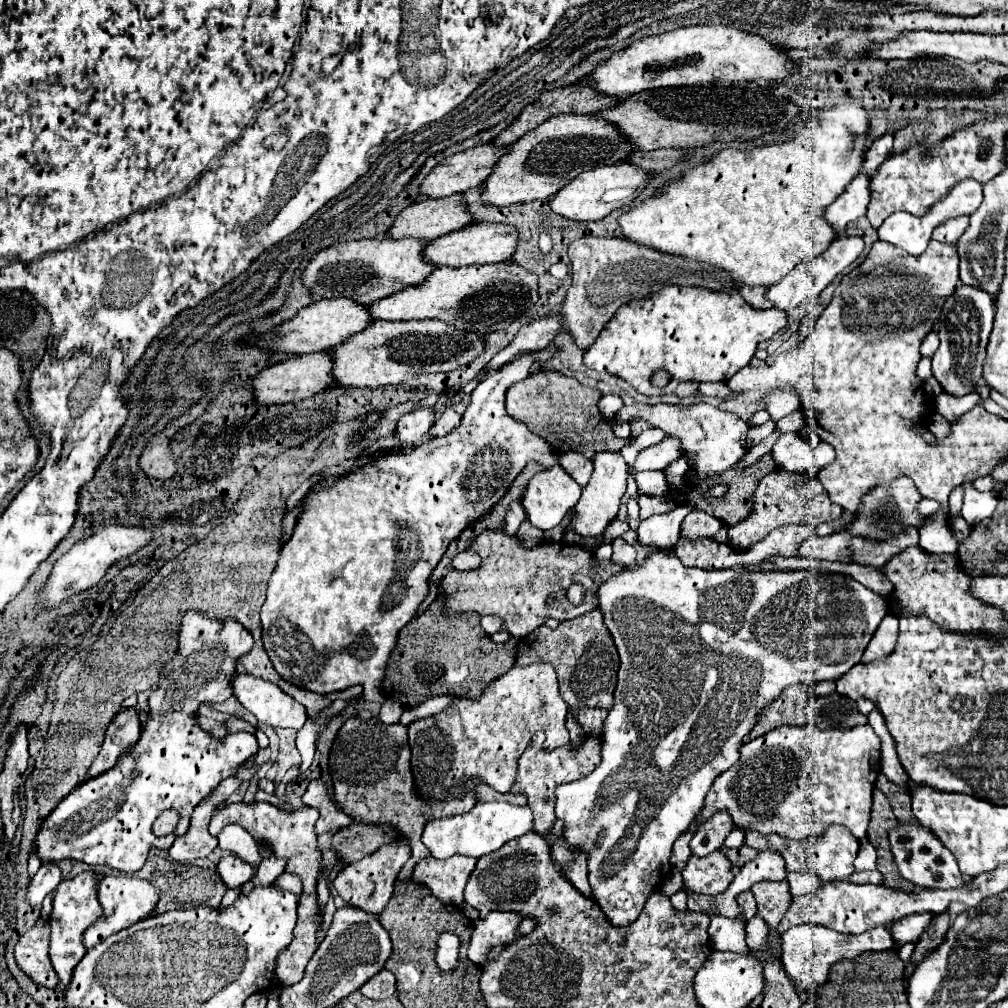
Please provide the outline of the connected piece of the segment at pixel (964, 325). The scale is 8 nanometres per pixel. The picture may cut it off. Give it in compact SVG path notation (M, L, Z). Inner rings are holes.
M960 284L956 292L946 298L940 322L938 336L940 346L932 358L932 376L942 386L942 392L950 396L966 396L982 384L982 364L986 358L986 344L994 322L994 302L980 288Z

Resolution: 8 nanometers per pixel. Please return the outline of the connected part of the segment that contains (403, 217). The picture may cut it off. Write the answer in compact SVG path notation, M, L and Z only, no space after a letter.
M456 194L456 196L448 196L448 198L438 198L438 200L432 200L432 198L422 198L414 204L410 204L408 208L404 208L394 226L388 230L388 234L392 238L420 238L420 240L426 240L426 242L432 242L448 232L454 232L454 230L462 230L466 226L472 226L474 224L474 216L466 210L466 200L462 198L462 194Z

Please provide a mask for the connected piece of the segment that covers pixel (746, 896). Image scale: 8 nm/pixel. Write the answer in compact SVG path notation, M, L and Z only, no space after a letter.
M748 890L748 892L742 892L742 894L738 894L738 904L740 904L740 908L744 910L744 916L746 916L746 920L750 920L754 914L756 914L756 900L754 900L754 896L752 896L752 892Z

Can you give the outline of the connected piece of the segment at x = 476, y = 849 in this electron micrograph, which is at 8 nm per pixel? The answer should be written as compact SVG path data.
M482 802L482 804L476 804L476 808L468 814L428 822L422 834L422 842L426 844L430 854L440 860L446 860L454 854L480 858L484 854L496 852L508 840L528 834L532 830L532 824L534 824L534 818L528 806L512 806L508 802Z

